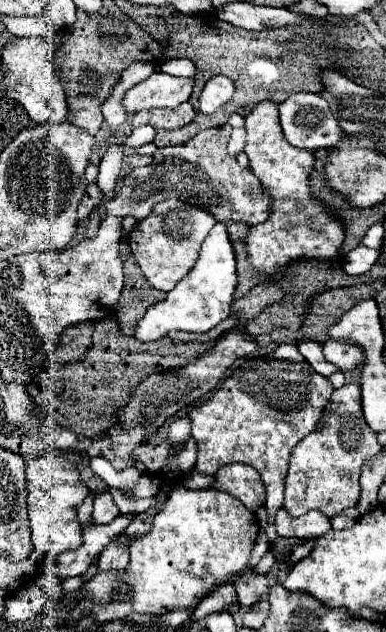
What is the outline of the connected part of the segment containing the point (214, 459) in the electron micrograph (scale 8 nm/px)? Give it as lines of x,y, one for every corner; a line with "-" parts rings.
288,343
286,359
248,359
224,379
220,389
204,405
198,405
188,413
192,437
198,447
196,469
200,473
214,475
222,465
246,463
262,475
268,493
266,515
270,523
266,535
270,541
278,537
274,515
284,501
284,479
292,447
318,427
332,391
332,383
326,377
320,377
298,349

